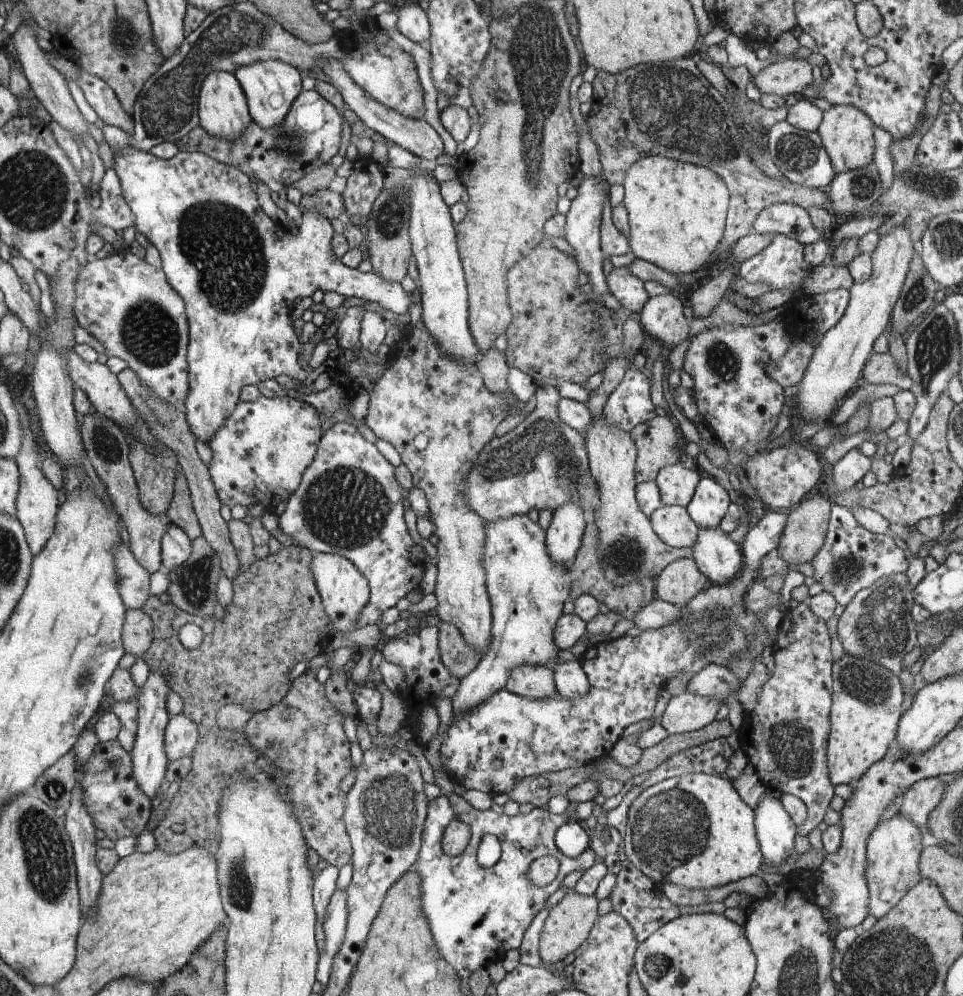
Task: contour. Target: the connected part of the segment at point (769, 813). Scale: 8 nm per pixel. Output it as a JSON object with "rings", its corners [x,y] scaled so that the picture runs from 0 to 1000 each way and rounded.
{"rings":[[[796,794],[783,813],[786,813],[786,833],[795,869],[810,869],[825,853],[829,830],[814,813],[811,802]]]}

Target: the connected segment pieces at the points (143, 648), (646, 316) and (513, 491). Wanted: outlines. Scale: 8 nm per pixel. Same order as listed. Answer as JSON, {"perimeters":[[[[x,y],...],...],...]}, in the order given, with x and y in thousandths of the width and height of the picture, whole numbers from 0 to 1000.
{"perimeters":[[[[135,611],[130,619],[130,656],[146,660],[159,647],[159,621],[148,611]]],[[[698,293],[674,298],[661,320],[672,339],[681,341],[688,349],[700,350],[714,337],[714,323],[708,315],[708,303]]],[[[571,387],[558,389],[556,398],[557,409],[550,417],[545,418],[544,423],[538,426],[535,431],[520,439],[513,439],[512,442],[509,443],[509,446],[505,447],[504,451],[496,457],[496,462],[491,468],[491,472],[487,478],[487,487],[484,488],[484,496],[487,497],[487,506],[492,510],[492,513],[499,517],[501,520],[505,521],[505,524],[517,524],[517,522],[521,522],[521,520],[532,520],[532,518],[538,518],[538,516],[549,516],[550,512],[558,512],[558,514],[561,514],[561,512],[573,512],[573,514],[575,514],[575,512],[579,512],[582,508],[586,508],[588,504],[600,504],[612,516],[613,523],[616,524],[614,514],[623,508],[623,496],[621,486],[617,484],[617,480],[615,480],[615,476],[613,476],[612,454],[611,448],[609,448],[610,444],[607,443],[609,437],[604,437],[603,433],[599,433],[584,424],[579,414],[579,406],[583,399],[582,396],[579,396],[578,390]]]]}

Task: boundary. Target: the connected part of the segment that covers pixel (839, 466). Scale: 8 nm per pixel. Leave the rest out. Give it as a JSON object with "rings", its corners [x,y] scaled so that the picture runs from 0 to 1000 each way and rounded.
{"rings":[[[887,449],[865,467],[865,471],[866,490],[871,493],[881,492],[881,490],[887,490],[887,487],[891,486],[904,472],[904,460],[897,458],[893,449]]]}

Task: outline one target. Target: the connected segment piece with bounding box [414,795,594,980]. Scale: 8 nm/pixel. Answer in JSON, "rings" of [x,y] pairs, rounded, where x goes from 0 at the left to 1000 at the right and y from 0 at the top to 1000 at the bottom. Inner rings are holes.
{"rings":[[[457,798],[447,804],[445,821],[441,824],[440,837],[438,841],[437,855],[430,872],[438,882],[438,911],[441,920],[450,934],[451,943],[454,946],[455,954],[466,965],[466,968],[480,978],[485,984],[496,972],[504,972],[517,965],[522,965],[525,956],[536,954],[542,946],[544,936],[552,928],[555,921],[564,913],[567,904],[580,893],[584,884],[598,873],[607,874],[617,869],[617,855],[611,850],[602,859],[591,860],[582,855],[576,846],[576,837],[579,831],[587,825],[596,823],[589,817],[576,817],[569,813],[569,810],[555,810],[549,817],[538,816],[536,819],[528,819],[525,816],[518,817],[511,812],[493,813],[488,811],[487,815],[474,817],[463,798]],[[469,823],[484,825],[488,829],[490,841],[484,853],[476,859],[463,859],[459,853],[459,839],[461,833]],[[505,837],[515,839],[520,847],[520,860],[511,871],[501,871],[495,864],[495,855],[501,841]],[[562,859],[574,859],[582,866],[579,880],[569,890],[555,890],[548,884],[548,871],[550,867]]]}

